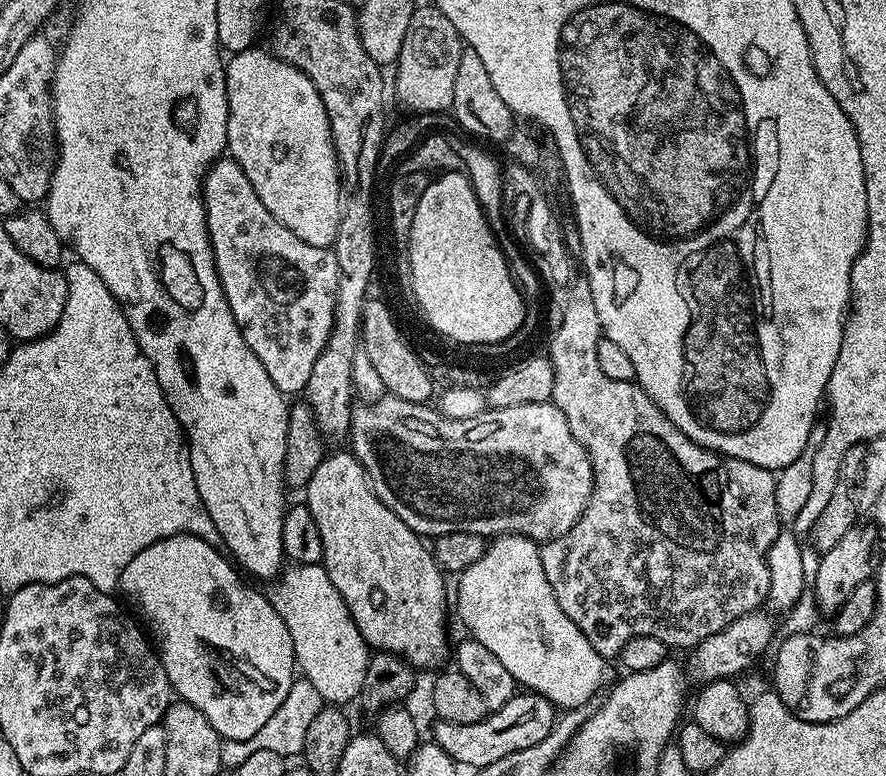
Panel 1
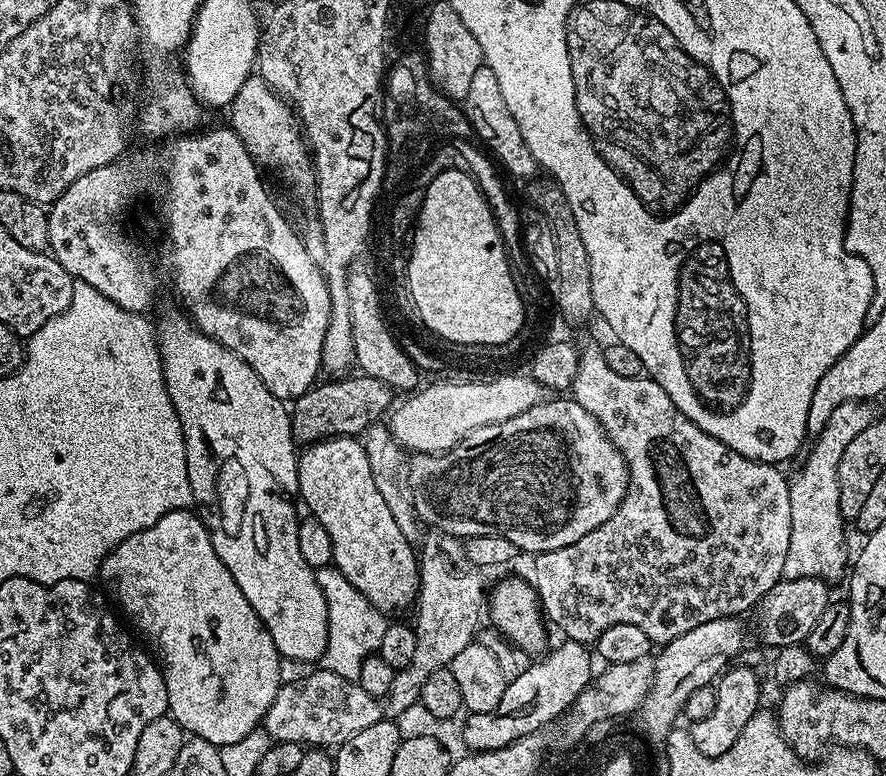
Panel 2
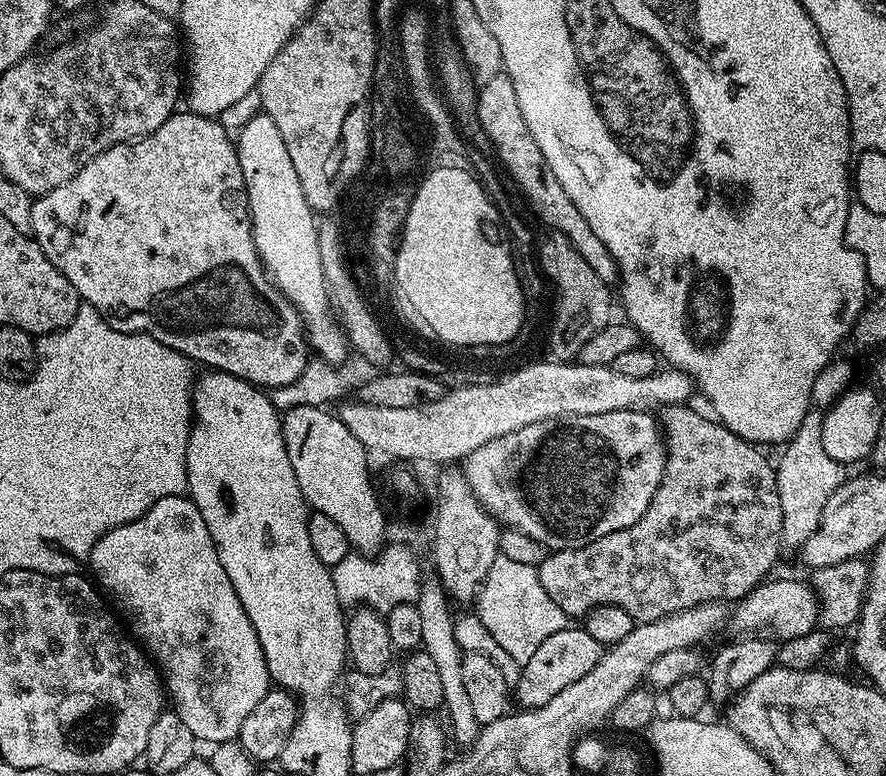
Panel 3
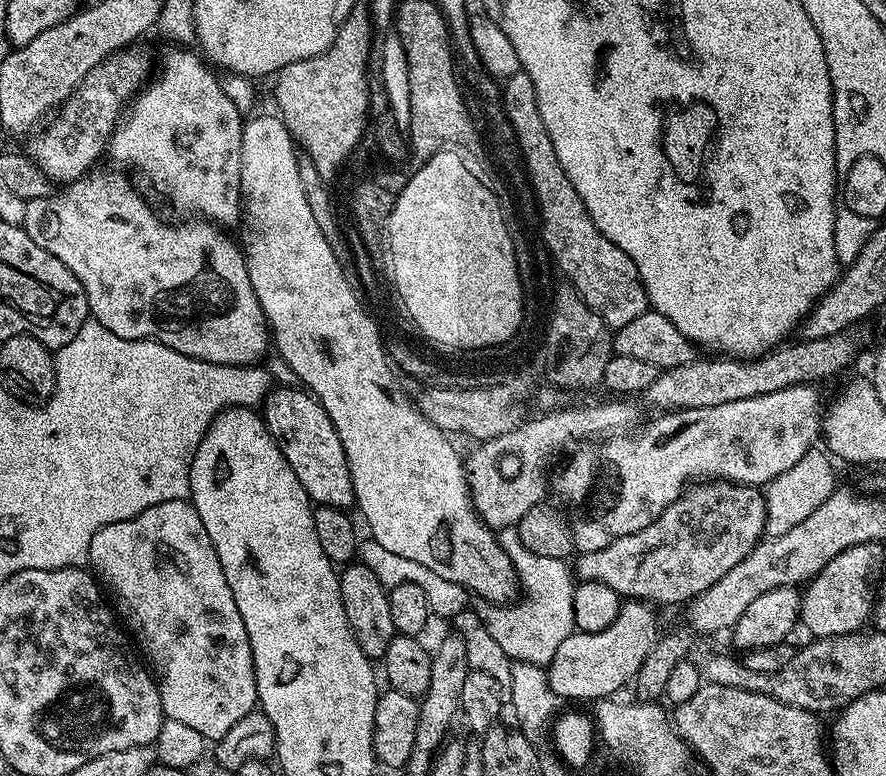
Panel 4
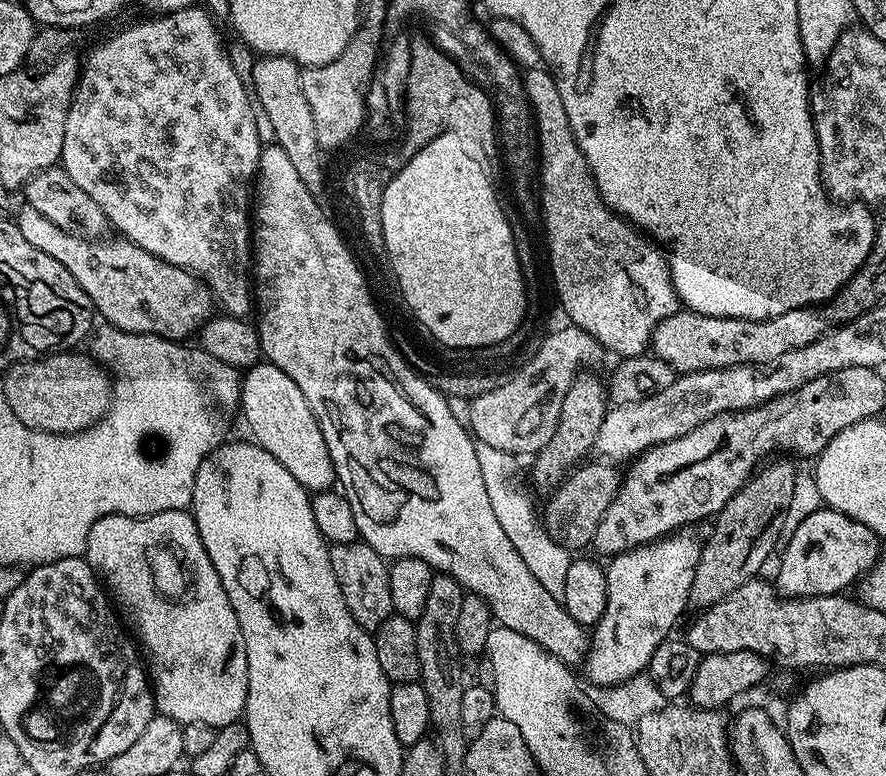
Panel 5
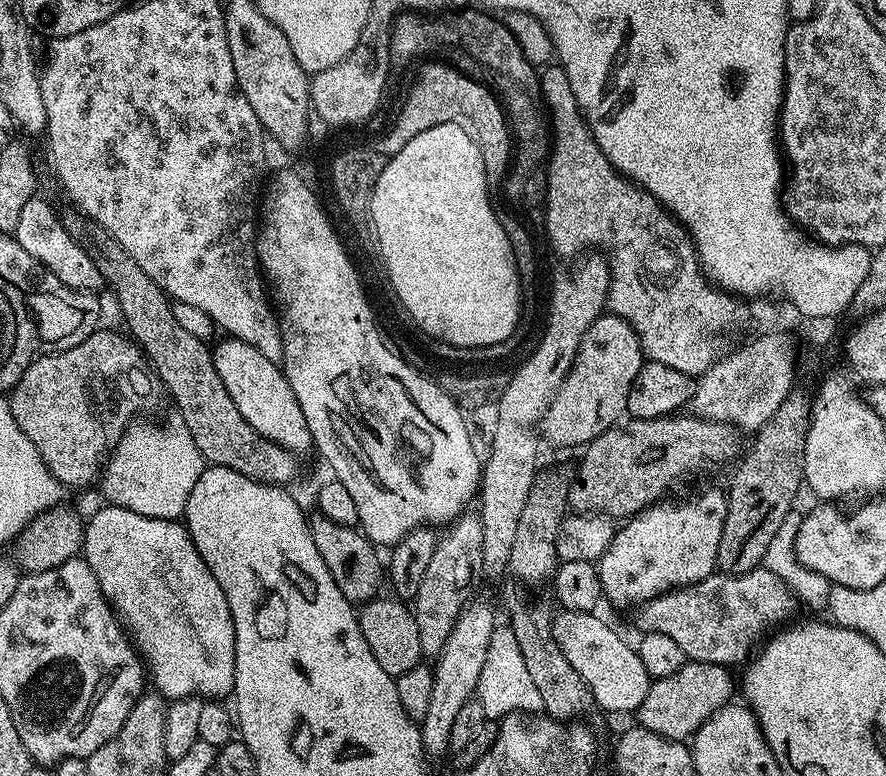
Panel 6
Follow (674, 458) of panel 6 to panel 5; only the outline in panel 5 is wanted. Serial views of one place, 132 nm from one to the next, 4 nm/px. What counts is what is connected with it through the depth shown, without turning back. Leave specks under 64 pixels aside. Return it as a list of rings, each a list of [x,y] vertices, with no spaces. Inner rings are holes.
[[[581,463],[565,476],[564,480],[547,497],[548,505],[542,508],[542,523],[545,531],[562,547],[569,550],[584,548],[596,539],[598,526],[604,520],[610,502],[614,502],[620,489],[622,476],[616,473],[611,463]]]

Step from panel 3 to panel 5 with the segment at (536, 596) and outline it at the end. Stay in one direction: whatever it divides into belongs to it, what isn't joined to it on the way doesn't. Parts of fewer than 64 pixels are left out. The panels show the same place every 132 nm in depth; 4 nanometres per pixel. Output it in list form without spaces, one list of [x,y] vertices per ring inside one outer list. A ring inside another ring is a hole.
[[[476,440],[475,454],[482,473],[482,482],[485,483],[486,494],[489,495],[490,506],[493,507],[494,518],[501,523],[507,538],[518,550],[518,554],[522,555],[523,561],[538,582],[549,590],[550,594],[558,598],[563,597],[572,554],[545,531],[537,508],[535,510],[529,496],[520,486],[517,457],[506,451],[497,450],[481,440]]]

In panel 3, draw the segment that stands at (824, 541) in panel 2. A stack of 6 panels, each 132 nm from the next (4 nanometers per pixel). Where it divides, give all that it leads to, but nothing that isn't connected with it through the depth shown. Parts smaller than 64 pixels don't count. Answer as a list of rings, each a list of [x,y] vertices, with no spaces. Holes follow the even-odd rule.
[[[805,422],[791,440],[783,445],[780,464],[775,465],[778,498],[782,502],[782,544],[785,549],[799,550],[820,525],[822,510],[830,502],[830,494],[838,490],[846,479],[845,465],[830,458],[823,449],[822,424]]]

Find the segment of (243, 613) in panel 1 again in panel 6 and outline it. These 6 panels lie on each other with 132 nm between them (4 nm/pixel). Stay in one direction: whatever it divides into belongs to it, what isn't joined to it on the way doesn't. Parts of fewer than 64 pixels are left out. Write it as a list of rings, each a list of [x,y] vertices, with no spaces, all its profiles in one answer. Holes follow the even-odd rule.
[[[103,507],[98,509],[92,517],[87,517],[84,525],[82,558],[88,563],[90,570],[94,570],[94,578],[98,578],[98,586],[102,586],[102,594],[110,601],[121,625],[126,629],[127,635],[138,649],[143,663],[150,669],[151,683],[152,680],[156,683],[155,691],[168,702],[189,698],[224,698],[224,695],[229,695],[234,686],[234,646],[236,645],[232,611],[226,602],[226,594],[222,594],[222,586],[218,586],[218,578],[214,578],[214,574],[210,574],[206,562],[202,562],[202,554],[198,554],[187,527],[180,520],[146,518],[142,514],[134,514],[134,510],[129,508]]]

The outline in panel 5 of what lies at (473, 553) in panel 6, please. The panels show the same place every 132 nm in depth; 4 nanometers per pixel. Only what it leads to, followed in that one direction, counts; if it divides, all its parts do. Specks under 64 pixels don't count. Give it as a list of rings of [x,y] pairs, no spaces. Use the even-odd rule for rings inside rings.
[[[433,575],[426,606],[420,617],[414,621],[418,638],[419,683],[423,684],[426,690],[426,698],[430,702],[431,727],[435,731],[437,728],[440,732],[455,733],[462,718],[462,694],[466,684],[465,681],[460,681],[460,668],[456,665],[459,649],[455,640],[455,626],[465,595],[465,589],[461,588],[453,576]]]

